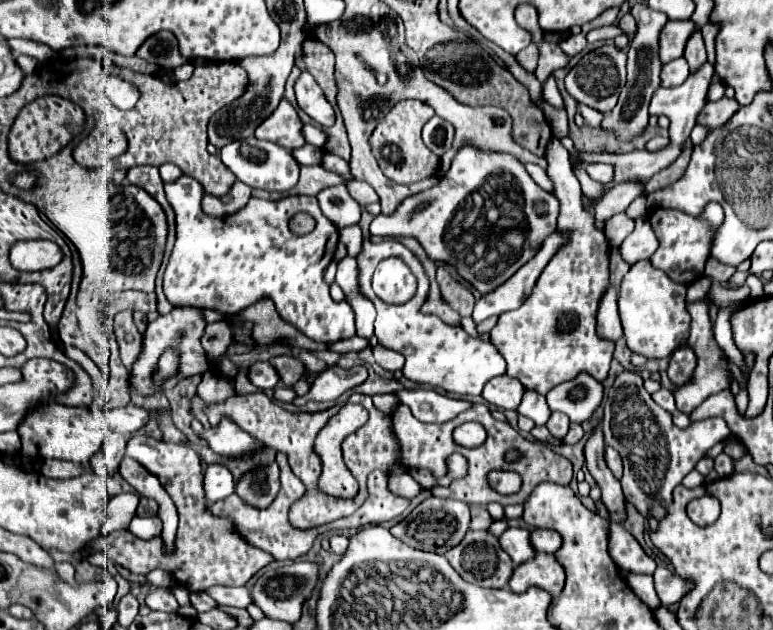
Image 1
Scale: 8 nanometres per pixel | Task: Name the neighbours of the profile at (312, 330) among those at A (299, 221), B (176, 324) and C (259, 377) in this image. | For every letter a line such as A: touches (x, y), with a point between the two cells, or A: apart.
A: touches (302, 233)
B: touches (188, 306)
C: apart

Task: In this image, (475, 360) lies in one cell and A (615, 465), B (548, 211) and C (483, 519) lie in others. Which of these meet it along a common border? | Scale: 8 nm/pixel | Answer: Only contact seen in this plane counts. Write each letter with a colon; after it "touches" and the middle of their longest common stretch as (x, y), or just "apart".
A: apart
B: touches (387, 237)
C: apart

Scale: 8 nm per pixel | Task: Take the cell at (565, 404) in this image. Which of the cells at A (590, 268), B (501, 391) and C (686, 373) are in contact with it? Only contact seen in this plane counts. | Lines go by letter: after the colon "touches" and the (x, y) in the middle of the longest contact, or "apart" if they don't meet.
A: touches (573, 378)
B: apart
C: apart

